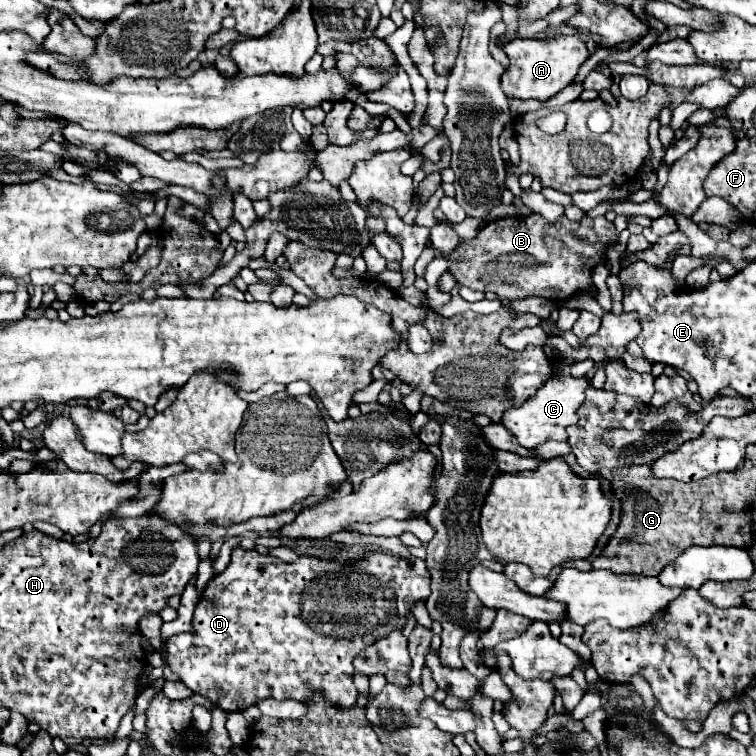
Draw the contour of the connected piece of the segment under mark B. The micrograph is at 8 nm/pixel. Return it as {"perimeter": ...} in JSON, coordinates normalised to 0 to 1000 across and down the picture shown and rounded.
{"perimeter":[[[712,282],[701,287],[669,287],[656,290],[635,303],[635,308],[622,316],[611,319],[598,337],[590,343],[601,345],[598,361],[606,374],[630,382],[630,385],[653,385],[661,396],[693,396],[693,393],[722,393],[730,398],[746,398],[757,388],[767,385],[783,385],[786,372],[783,360],[786,353],[794,348],[802,348],[802,332],[817,321],[817,308],[812,303],[812,295],[807,295],[802,287],[770,287],[770,292],[754,292],[749,290],[749,300],[738,295],[725,295]]]}

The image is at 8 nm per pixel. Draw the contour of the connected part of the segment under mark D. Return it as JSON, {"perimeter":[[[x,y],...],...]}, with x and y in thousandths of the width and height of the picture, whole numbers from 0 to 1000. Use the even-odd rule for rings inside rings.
{"perimeter":[[[312,724],[307,729],[307,742],[302,745],[299,755],[283,761],[270,784],[265,787],[265,795],[259,800],[257,816],[254,816],[254,829],[257,837],[235,837],[228,840],[220,848],[220,858],[222,858],[222,880],[230,890],[235,890],[243,901],[243,906],[249,906],[257,917],[265,917],[270,922],[275,922],[283,933],[288,933],[291,938],[310,943],[310,940],[323,940],[331,933],[339,933],[347,925],[365,925],[365,927],[405,927],[407,922],[413,922],[421,911],[429,914],[429,919],[434,922],[434,927],[439,927],[439,933],[447,935],[466,935],[471,930],[474,922],[474,911],[468,909],[466,901],[466,874],[468,869],[487,853],[492,853],[492,848],[500,848],[505,840],[516,837],[519,832],[532,832],[537,824],[537,811],[548,803],[548,798],[553,792],[566,792],[569,784],[569,758],[563,753],[563,745],[558,739],[542,737],[542,739],[532,739],[532,737],[521,737],[521,734],[505,734],[505,731],[487,731],[481,742],[471,742],[471,745],[447,745],[447,742],[426,742],[426,739],[413,739],[413,737],[394,737],[389,745],[376,745],[365,737],[357,734],[344,734],[341,729],[323,729],[320,724]]]}

